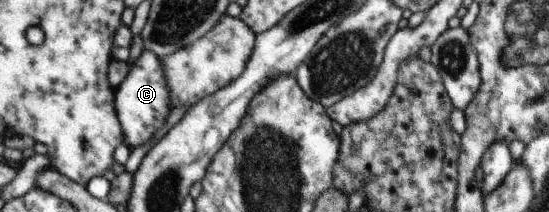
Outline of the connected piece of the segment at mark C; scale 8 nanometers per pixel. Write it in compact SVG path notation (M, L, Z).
M146 51L134 63L129 77L117 89L117 108L119 119L125 129L125 140L130 151L152 136L166 124L166 118L174 106L171 104L171 92L167 83L163 62L155 52Z

